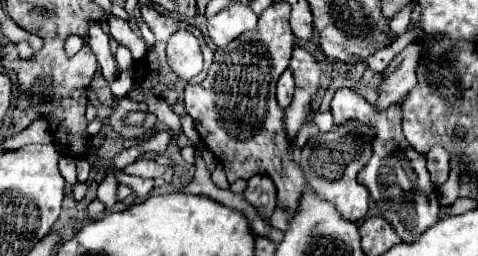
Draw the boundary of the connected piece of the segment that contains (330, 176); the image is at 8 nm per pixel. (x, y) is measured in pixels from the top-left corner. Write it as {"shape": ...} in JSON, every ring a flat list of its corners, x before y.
{"shape":[[346,120,344,124,334,126,330,132,316,134,300,150,300,168,308,184,328,202,332,202,336,206,336,212,350,222,362,222,368,212,370,192,368,188,364,188,364,184,358,182,358,172,374,154,372,138,374,132,370,126,364,126,358,120]]}

